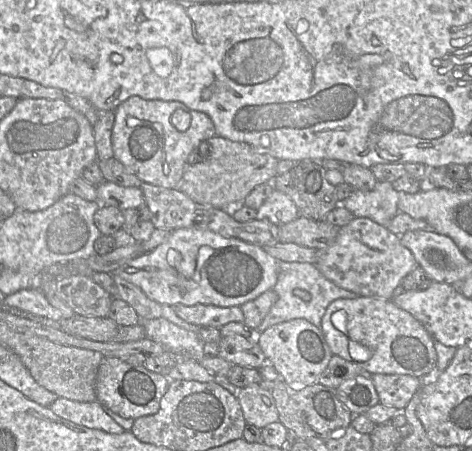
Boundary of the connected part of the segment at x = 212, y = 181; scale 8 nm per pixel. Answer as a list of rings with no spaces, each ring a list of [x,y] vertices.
[[[215,135],[201,141],[190,153],[178,188],[193,201],[214,208],[232,210],[242,205],[257,185],[273,182],[278,159],[256,151],[249,144]]]

